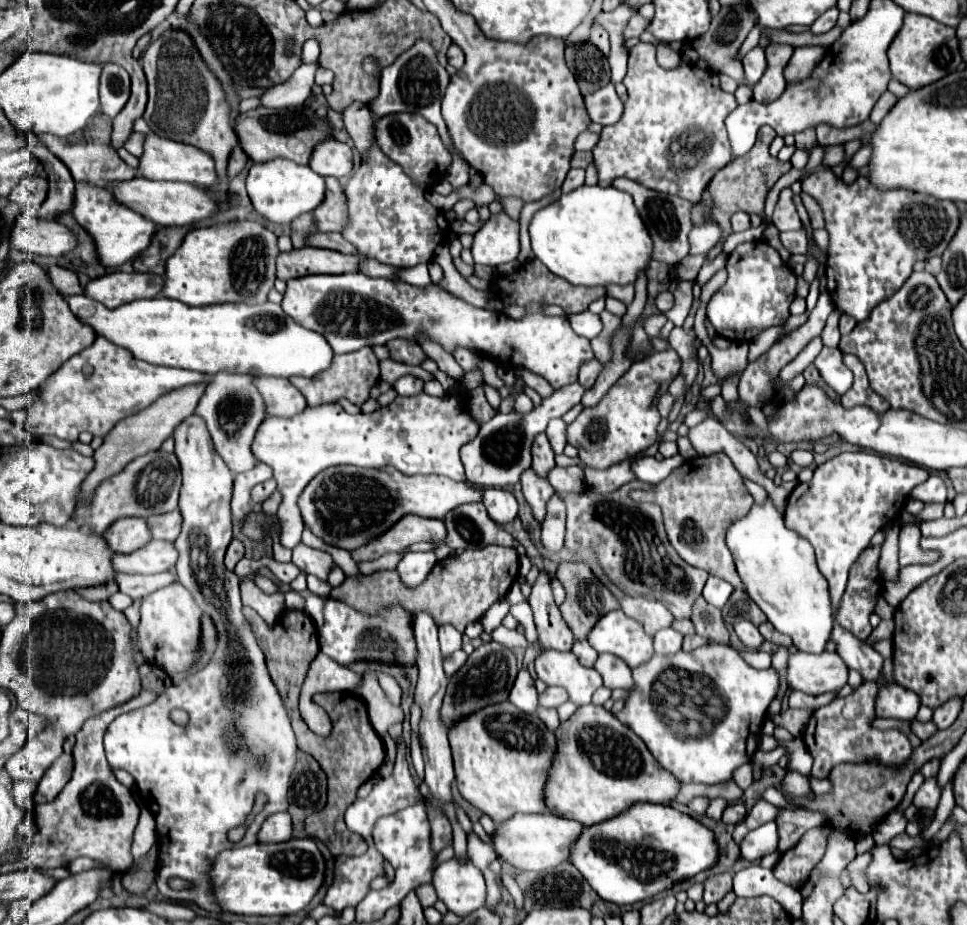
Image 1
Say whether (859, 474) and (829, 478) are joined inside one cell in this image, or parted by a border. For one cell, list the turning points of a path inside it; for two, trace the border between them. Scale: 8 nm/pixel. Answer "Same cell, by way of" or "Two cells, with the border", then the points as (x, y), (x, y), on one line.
Same cell, by way of (855, 482)

